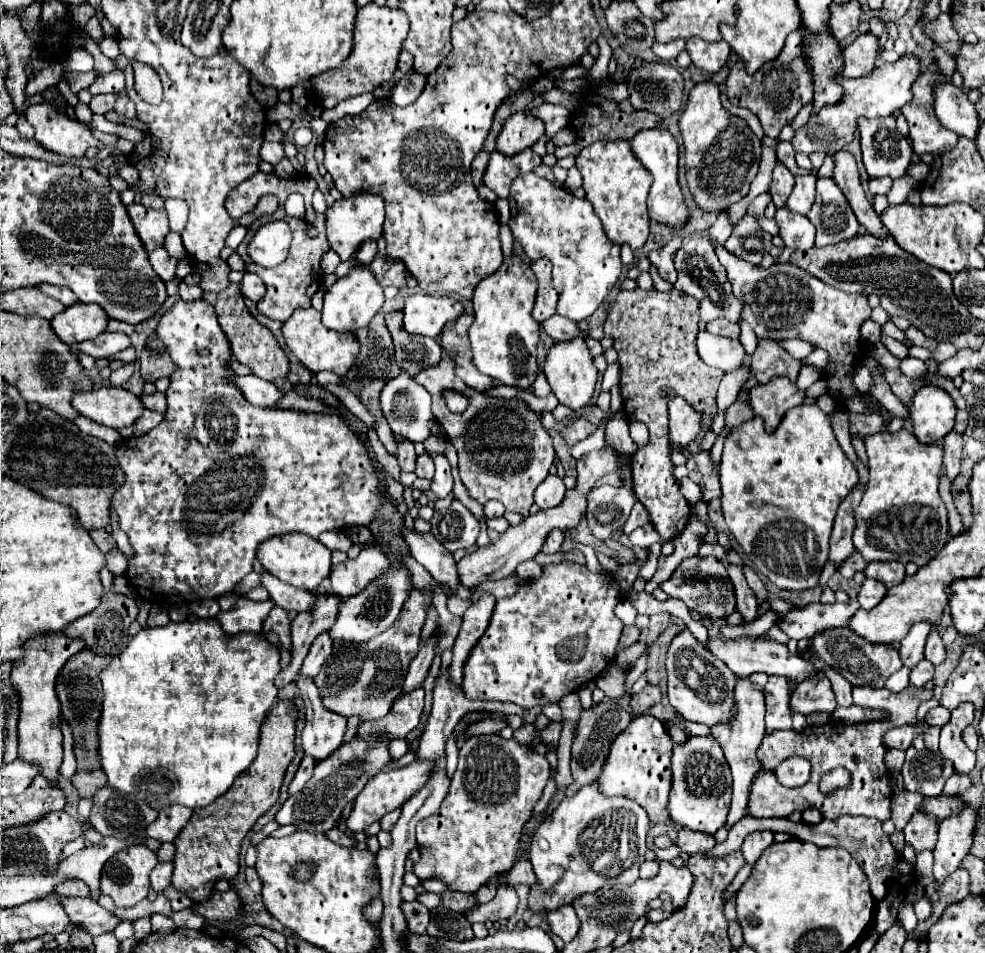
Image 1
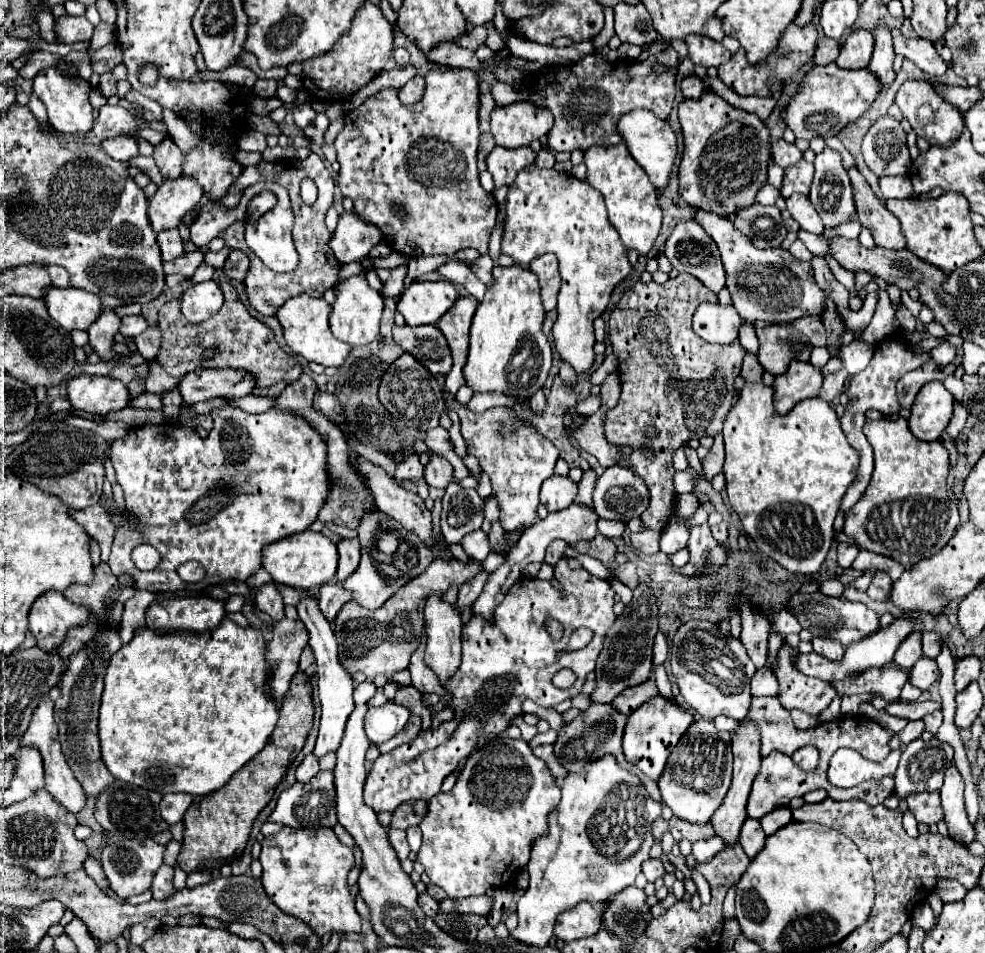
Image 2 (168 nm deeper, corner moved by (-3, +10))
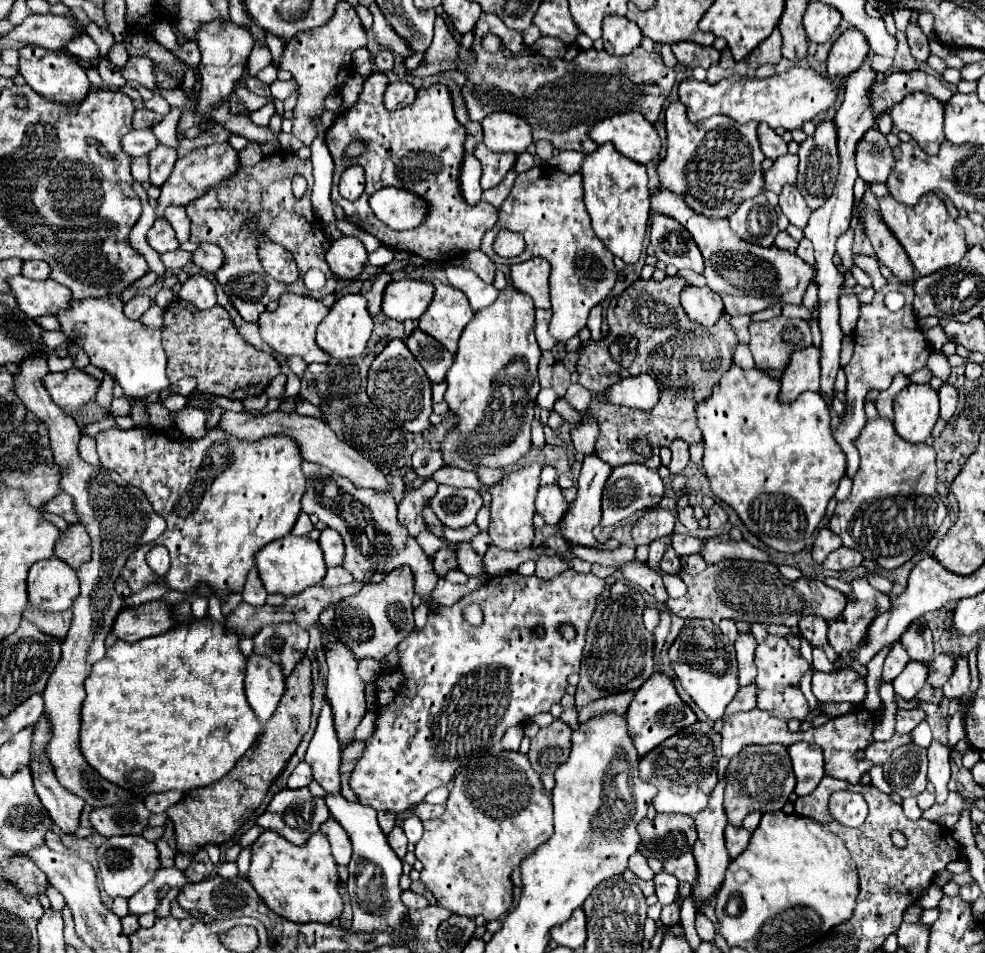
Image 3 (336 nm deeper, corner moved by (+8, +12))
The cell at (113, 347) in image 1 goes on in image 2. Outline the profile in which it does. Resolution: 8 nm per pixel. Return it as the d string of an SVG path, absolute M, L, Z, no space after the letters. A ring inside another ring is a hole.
M123 316L121 318L121 330L119 334L127 338L135 338L147 330L147 322L141 316Z

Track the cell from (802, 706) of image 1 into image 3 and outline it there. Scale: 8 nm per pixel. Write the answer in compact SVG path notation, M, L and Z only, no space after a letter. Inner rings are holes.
M768 636L764 642L756 646L756 698L758 708L766 710L774 718L782 720L804 720L808 716L808 702L800 692L800 678L808 670L808 662L800 656L800 652L792 650L788 642L780 636Z

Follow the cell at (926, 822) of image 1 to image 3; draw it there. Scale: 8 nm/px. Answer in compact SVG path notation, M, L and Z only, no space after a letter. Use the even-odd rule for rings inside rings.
M928 784L926 790L916 796L916 800L918 800L920 810L928 810L934 804L934 788L932 788L932 784Z

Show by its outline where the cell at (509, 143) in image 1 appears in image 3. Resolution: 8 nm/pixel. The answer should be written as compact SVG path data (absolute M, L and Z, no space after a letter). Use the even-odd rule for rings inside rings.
M494 112L482 120L484 144L494 152L524 152L532 140L530 126L510 112Z

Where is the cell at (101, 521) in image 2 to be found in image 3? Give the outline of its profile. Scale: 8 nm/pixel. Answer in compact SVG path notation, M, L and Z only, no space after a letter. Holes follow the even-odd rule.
M60 492L54 500L48 500L48 502L44 504L44 510L62 516L62 518L68 520L68 522L78 522L78 516L76 516L76 512L74 512L72 498L70 498L68 494L64 494L64 492Z

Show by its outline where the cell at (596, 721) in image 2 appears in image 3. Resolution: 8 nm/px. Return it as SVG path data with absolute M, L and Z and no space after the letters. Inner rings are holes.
M554 720L550 726L540 728L540 732L530 740L530 764L534 772L554 774L556 768L568 758L570 754L570 736L572 728L562 720Z

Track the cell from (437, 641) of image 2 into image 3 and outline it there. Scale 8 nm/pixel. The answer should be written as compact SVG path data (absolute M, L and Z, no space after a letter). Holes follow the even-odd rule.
M304 462L302 472L306 476L306 496L302 498L302 510L306 514L316 514L326 526L334 528L342 536L346 546L346 556L342 566L352 572L354 580L366 582L374 568L382 568L384 572L390 572L410 562L414 576L426 576L428 606L436 608L438 604L432 602L430 592L438 582L438 574L434 572L432 562L426 558L418 542L410 538L406 528L398 524L394 496L392 494L386 496L386 492L370 492L370 488L358 488L350 484L350 480L346 480L344 476L334 476L330 468L322 468L320 464Z

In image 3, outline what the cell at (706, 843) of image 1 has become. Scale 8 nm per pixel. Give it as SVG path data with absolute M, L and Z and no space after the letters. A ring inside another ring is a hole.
M656 814L654 820L644 818L638 824L638 834L640 834L638 852L646 858L658 858L658 860L668 860L670 856L680 856L682 852L688 852L696 842L694 820L686 814Z

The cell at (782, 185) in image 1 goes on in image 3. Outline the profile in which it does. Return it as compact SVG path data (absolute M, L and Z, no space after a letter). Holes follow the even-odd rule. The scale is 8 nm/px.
M758 124L758 140L764 156L770 160L776 160L778 156L784 156L788 152L786 142L774 130L770 130L768 124Z

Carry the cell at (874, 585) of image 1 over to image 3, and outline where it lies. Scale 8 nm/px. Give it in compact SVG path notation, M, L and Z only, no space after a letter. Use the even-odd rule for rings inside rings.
M854 578L850 586L854 600L846 598L842 616L828 622L828 642L836 652L850 652L850 648L858 648L872 620L890 610L892 604L890 596L872 588L866 578Z

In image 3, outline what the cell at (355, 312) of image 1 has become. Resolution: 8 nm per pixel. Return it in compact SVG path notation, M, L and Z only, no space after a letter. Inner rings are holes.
M346 294L332 306L328 316L318 326L316 344L330 358L346 360L346 358L356 358L356 356L360 356L364 352L370 334L372 334L372 318L370 318L370 314L366 310L366 298L362 294Z

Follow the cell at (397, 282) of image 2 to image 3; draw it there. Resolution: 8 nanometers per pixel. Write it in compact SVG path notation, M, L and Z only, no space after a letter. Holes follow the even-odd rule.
M378 274L378 276L372 276L368 280L364 280L364 286L362 286L362 296L366 296L368 300L368 312L370 316L376 316L380 312L380 306L382 306L382 294L384 294L384 288L386 284L392 280L390 274Z

